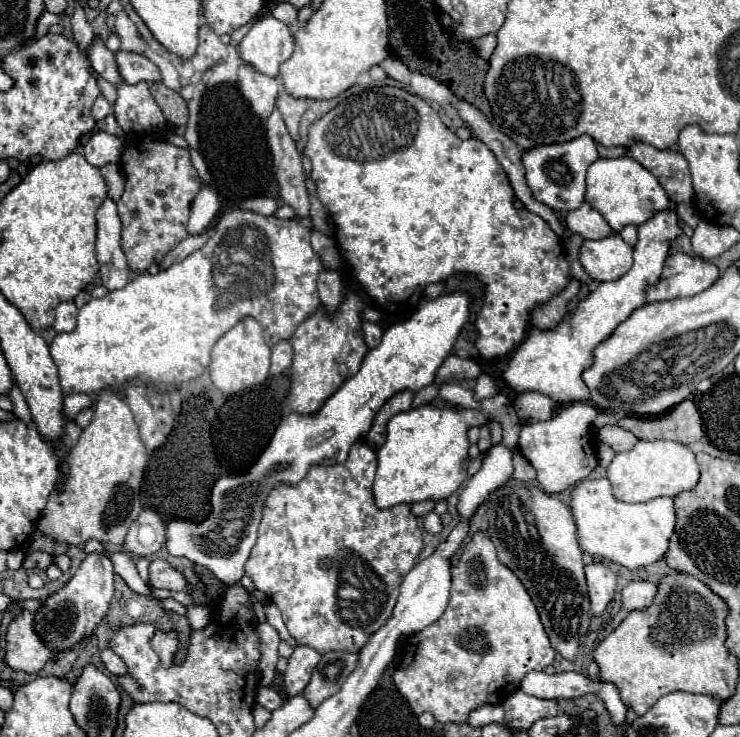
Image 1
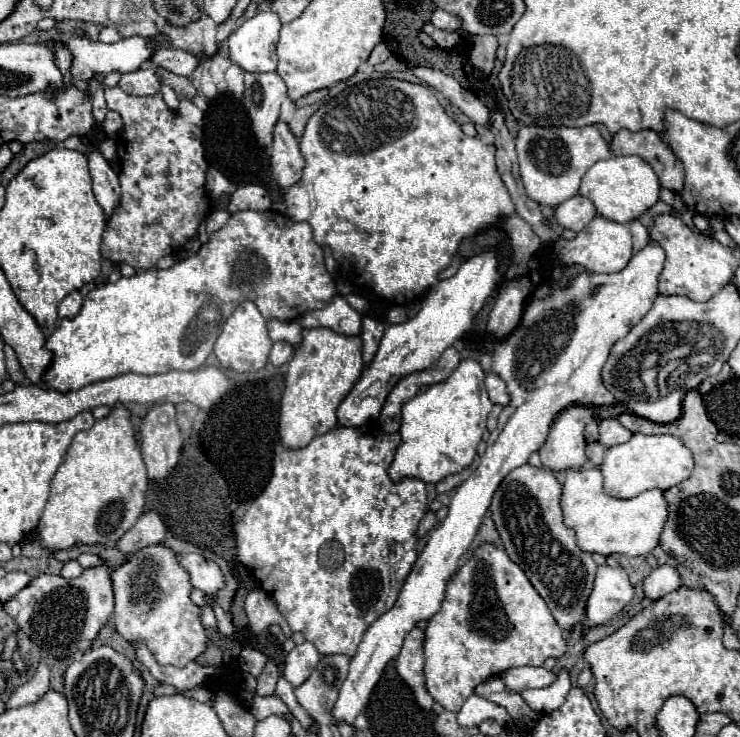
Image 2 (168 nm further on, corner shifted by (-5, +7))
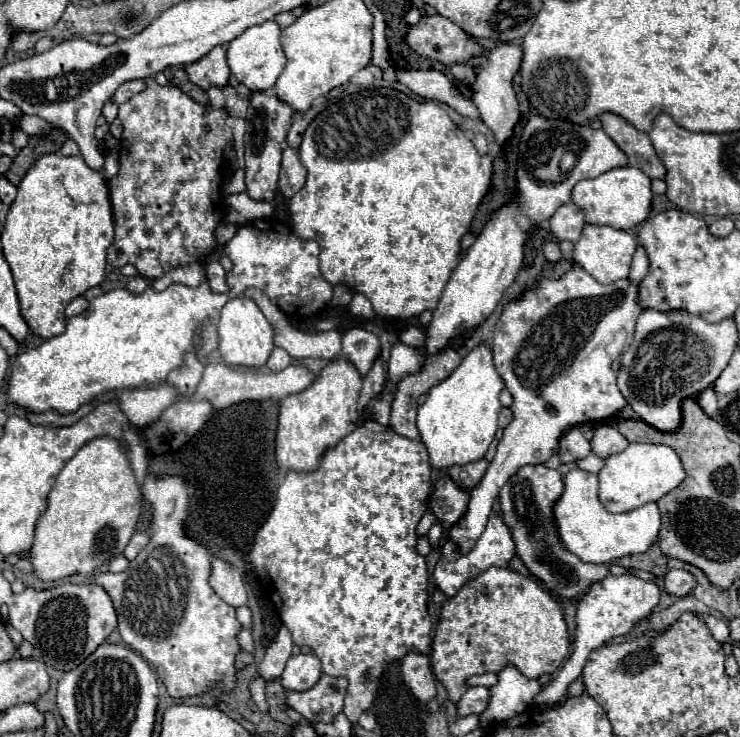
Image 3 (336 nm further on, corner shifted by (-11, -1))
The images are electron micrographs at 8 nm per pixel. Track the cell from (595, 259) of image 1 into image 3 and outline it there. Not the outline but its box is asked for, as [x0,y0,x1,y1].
[572,225,638,283]

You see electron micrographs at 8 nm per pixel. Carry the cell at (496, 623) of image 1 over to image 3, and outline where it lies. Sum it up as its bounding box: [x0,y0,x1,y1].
[430,567,568,705]

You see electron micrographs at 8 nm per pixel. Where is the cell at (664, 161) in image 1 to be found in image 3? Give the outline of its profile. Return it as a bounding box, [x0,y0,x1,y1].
[600,113,666,179]

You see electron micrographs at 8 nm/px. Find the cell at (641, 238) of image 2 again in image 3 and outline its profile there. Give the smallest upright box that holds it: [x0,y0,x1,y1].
[628,247,650,283]

